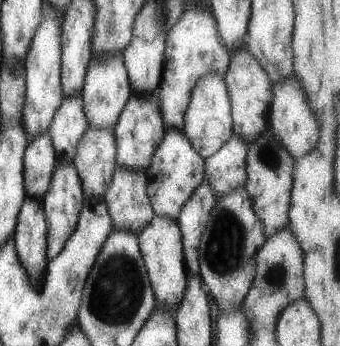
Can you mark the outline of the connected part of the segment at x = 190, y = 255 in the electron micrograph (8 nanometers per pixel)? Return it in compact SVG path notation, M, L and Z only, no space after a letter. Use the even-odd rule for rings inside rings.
M202 180L191 196L180 206L175 220L181 235L185 267L198 276L197 245L205 226L206 216L216 198L210 184L206 180Z

